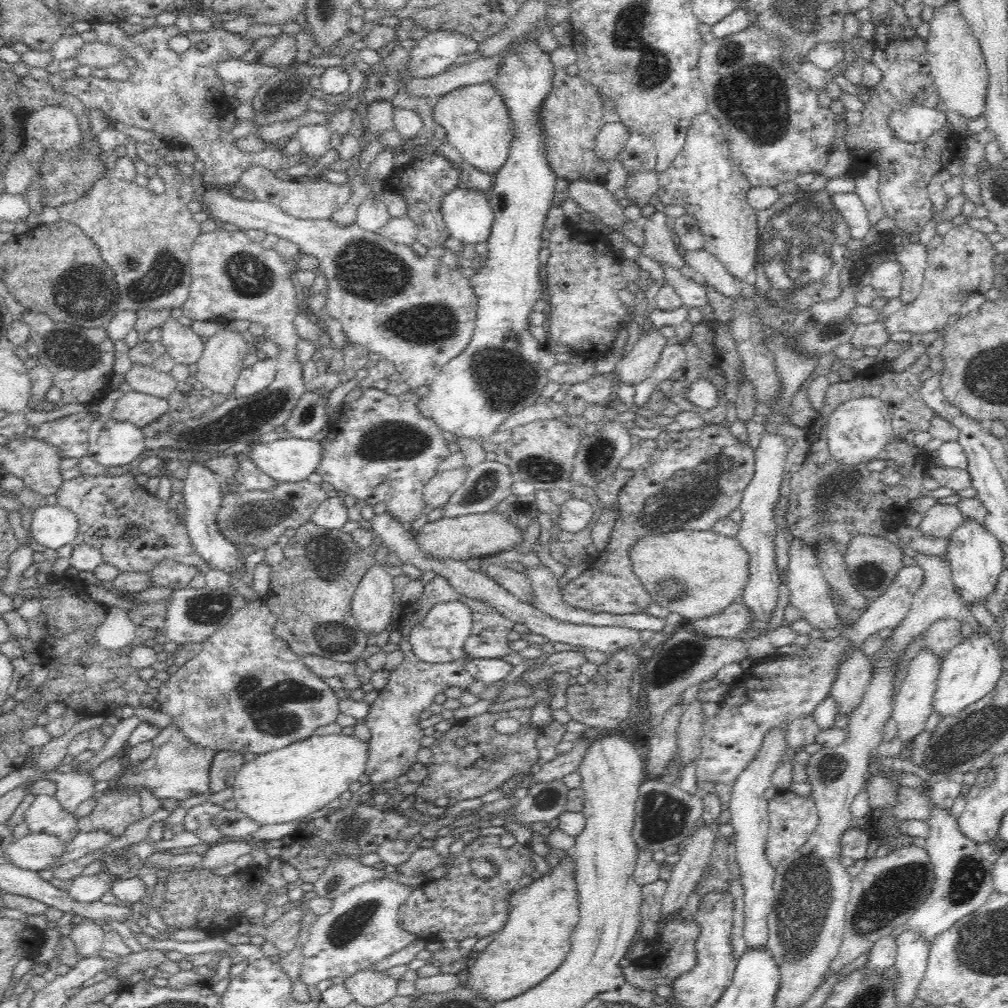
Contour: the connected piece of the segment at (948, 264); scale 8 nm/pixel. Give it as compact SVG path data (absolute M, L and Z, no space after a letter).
M959 221L944 236L940 246L928 250L927 267L918 297L909 304L902 304L896 313L884 321L886 330L890 334L939 332L955 314L959 314L962 305L975 291L984 294L993 288L992 260L996 254L986 235Z

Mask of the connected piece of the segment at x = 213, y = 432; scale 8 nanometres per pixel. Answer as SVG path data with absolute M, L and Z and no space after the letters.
M219 228L213 232L200 234L189 253L192 284L188 295L188 301L181 307L183 321L210 321L231 323L237 320L258 323L264 327L264 340L276 344L278 354L275 356L277 373L274 380L258 394L247 397L222 400L214 409L205 412L200 418L190 419L183 423L172 422L169 431L155 436L153 439L145 439L148 453L165 453L171 449L186 451L198 451L222 453L236 442L248 442L250 445L260 443L260 436L274 431L274 428L282 426L290 418L292 411L300 397L308 391L303 379L303 363L297 357L298 333L294 325L296 316L301 312L301 304L296 298L296 287L290 275L293 273L288 263L278 255L274 249L265 249L261 244L252 241L246 232L236 230L227 232Z

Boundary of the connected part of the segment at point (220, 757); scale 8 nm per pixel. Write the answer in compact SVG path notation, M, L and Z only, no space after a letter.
M217 751L210 767L210 792L218 793L233 787L235 777L248 759L240 752Z

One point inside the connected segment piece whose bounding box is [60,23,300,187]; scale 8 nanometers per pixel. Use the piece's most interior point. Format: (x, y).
(178, 91)

